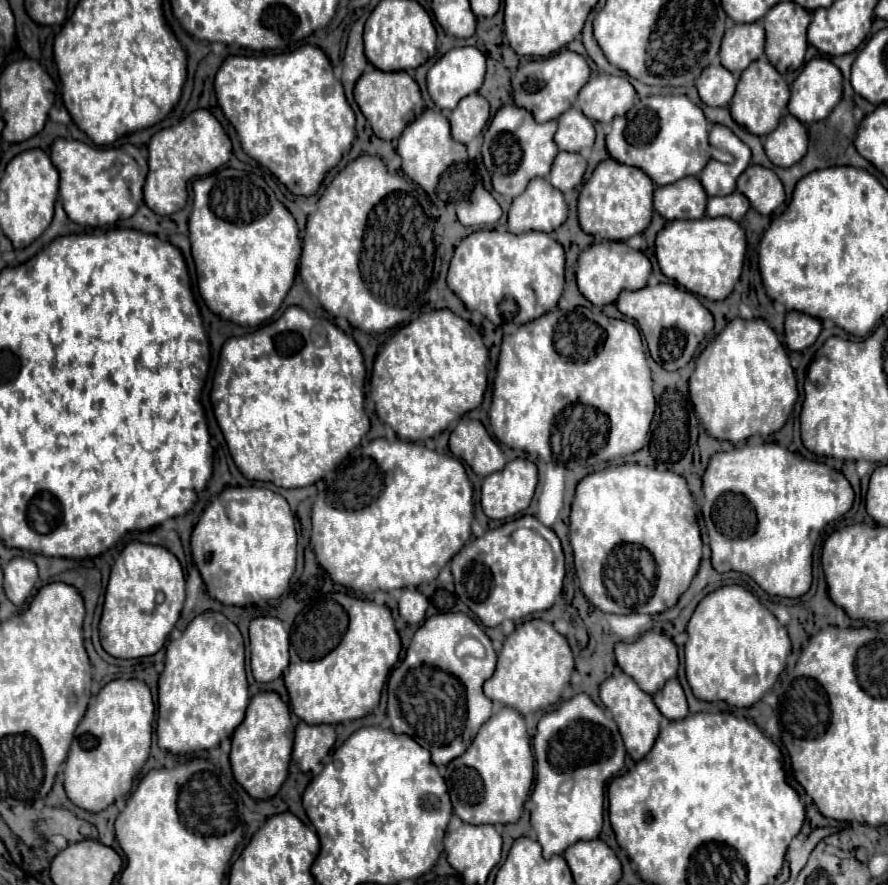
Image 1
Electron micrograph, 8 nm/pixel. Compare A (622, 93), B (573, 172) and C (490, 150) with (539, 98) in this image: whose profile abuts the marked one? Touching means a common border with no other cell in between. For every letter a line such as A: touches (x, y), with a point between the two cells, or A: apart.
A: touches (581, 89)
B: apart
C: touches (531, 114)

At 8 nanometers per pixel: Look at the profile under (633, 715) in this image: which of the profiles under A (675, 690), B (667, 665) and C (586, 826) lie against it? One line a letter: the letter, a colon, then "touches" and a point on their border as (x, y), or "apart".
A: touches (657, 708)
B: touches (635, 682)
C: touches (617, 728)

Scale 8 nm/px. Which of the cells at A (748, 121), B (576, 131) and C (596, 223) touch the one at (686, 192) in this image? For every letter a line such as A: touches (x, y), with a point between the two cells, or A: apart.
A: apart
B: apart
C: touches (652, 198)

